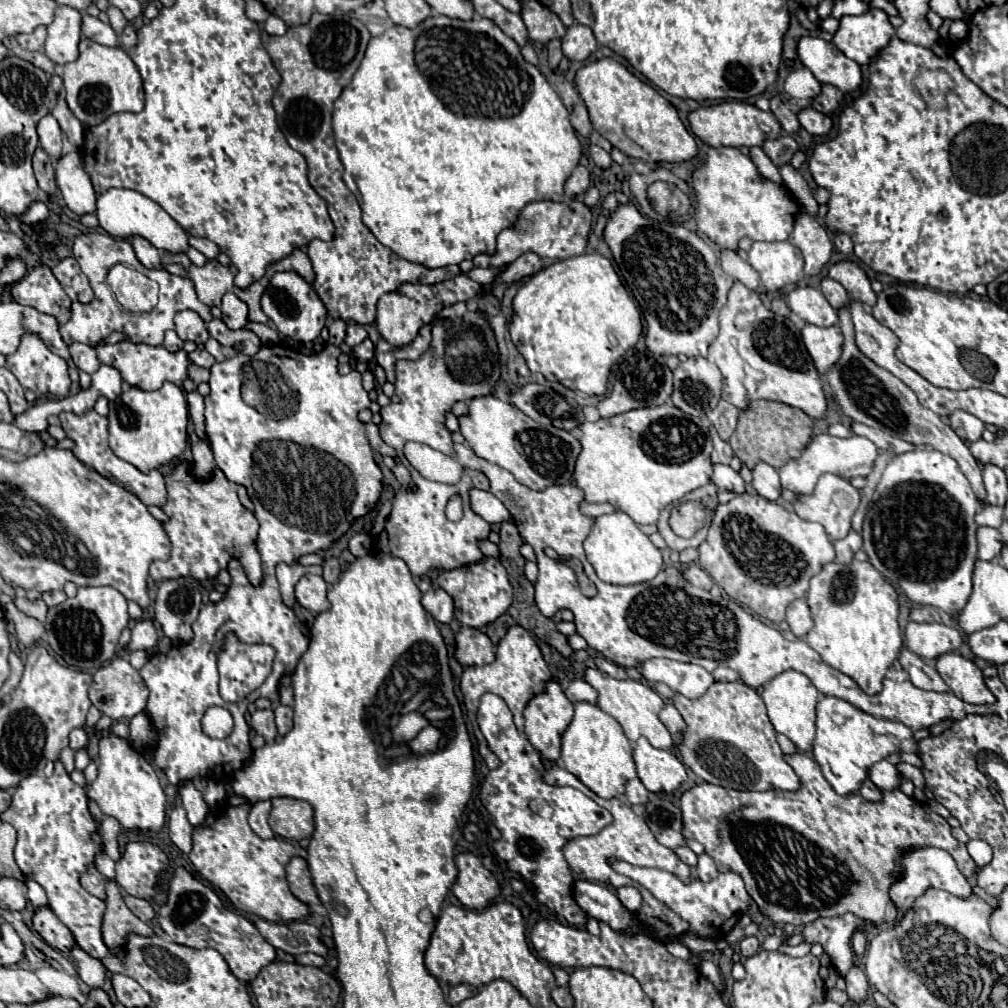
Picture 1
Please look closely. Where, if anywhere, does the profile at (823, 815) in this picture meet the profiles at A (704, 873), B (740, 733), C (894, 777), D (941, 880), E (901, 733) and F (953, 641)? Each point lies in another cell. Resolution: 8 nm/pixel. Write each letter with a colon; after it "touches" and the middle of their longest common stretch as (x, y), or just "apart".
A: touches (714, 861)
B: touches (783, 789)
C: touches (890, 790)
D: touches (915, 849)
E: touches (834, 789)
F: apart

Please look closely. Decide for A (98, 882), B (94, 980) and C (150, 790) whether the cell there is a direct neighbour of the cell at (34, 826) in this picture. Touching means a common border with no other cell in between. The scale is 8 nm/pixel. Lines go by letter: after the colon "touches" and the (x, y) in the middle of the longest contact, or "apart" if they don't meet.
A: touches (86, 889)
B: touches (87, 951)
C: touches (86, 793)

